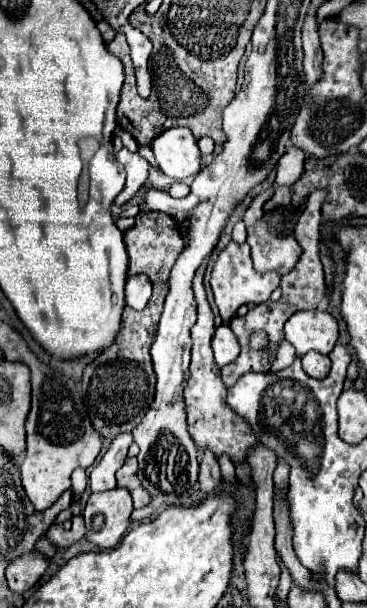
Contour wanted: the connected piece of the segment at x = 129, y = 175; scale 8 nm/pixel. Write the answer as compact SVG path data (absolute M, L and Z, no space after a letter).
M122 147L122 151L116 153L116 159L126 169L126 185L124 185L122 193L114 199L114 203L124 205L144 185L150 165L148 165L148 161L144 157L140 157L138 153L130 153L126 147Z

